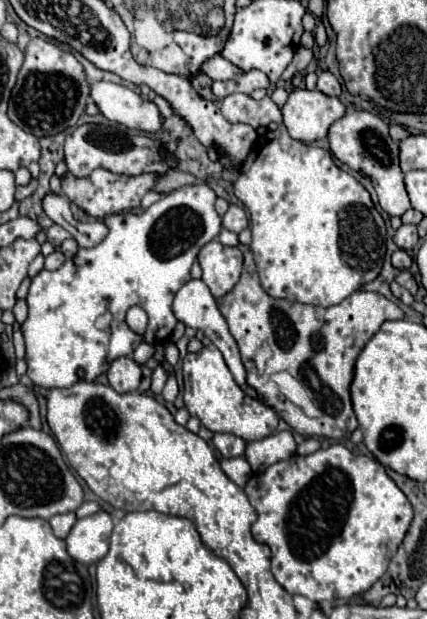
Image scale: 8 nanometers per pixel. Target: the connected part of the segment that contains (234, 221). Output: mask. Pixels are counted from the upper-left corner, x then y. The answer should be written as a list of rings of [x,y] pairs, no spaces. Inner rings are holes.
[[[230,205],[230,209],[226,211],[226,215],[222,217],[222,225],[224,229],[228,231],[234,231],[234,233],[240,233],[242,229],[248,227],[248,217],[246,217],[246,211],[238,205]]]

